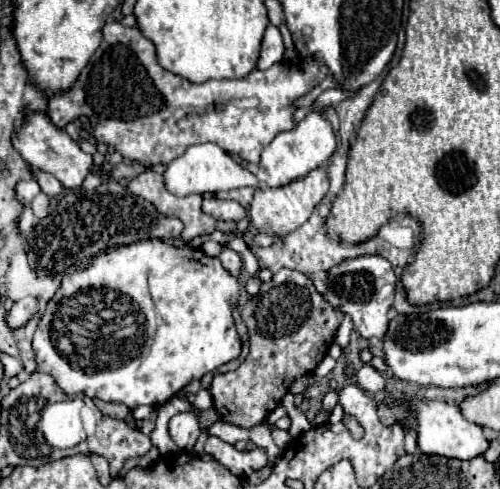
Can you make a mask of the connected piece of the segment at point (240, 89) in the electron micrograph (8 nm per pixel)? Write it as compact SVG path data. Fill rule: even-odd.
M109 22L103 28L101 46L91 56L89 64L83 68L73 88L49 100L49 118L61 130L65 130L67 124L79 120L81 116L87 116L89 120L97 120L91 132L91 136L97 142L115 146L115 150L119 150L125 158L141 162L147 168L157 164L167 164L169 160L181 156L181 152L185 152L187 146L203 144L203 142L215 142L225 152L239 154L245 162L259 164L259 156L263 148L279 132L295 128L295 120L293 120L293 114L297 110L295 100L309 94L329 74L331 72L329 68L325 68L325 64L321 64L317 58L307 56L301 60L301 64L279 62L267 70L253 70L245 80L209 80L203 84L191 84L189 80L171 74L157 64L153 44L139 32L139 28L125 28L119 22ZM251 96L259 98L257 108L239 108L233 104L233 100L251 98ZM217 100L223 102L221 108L215 106Z

